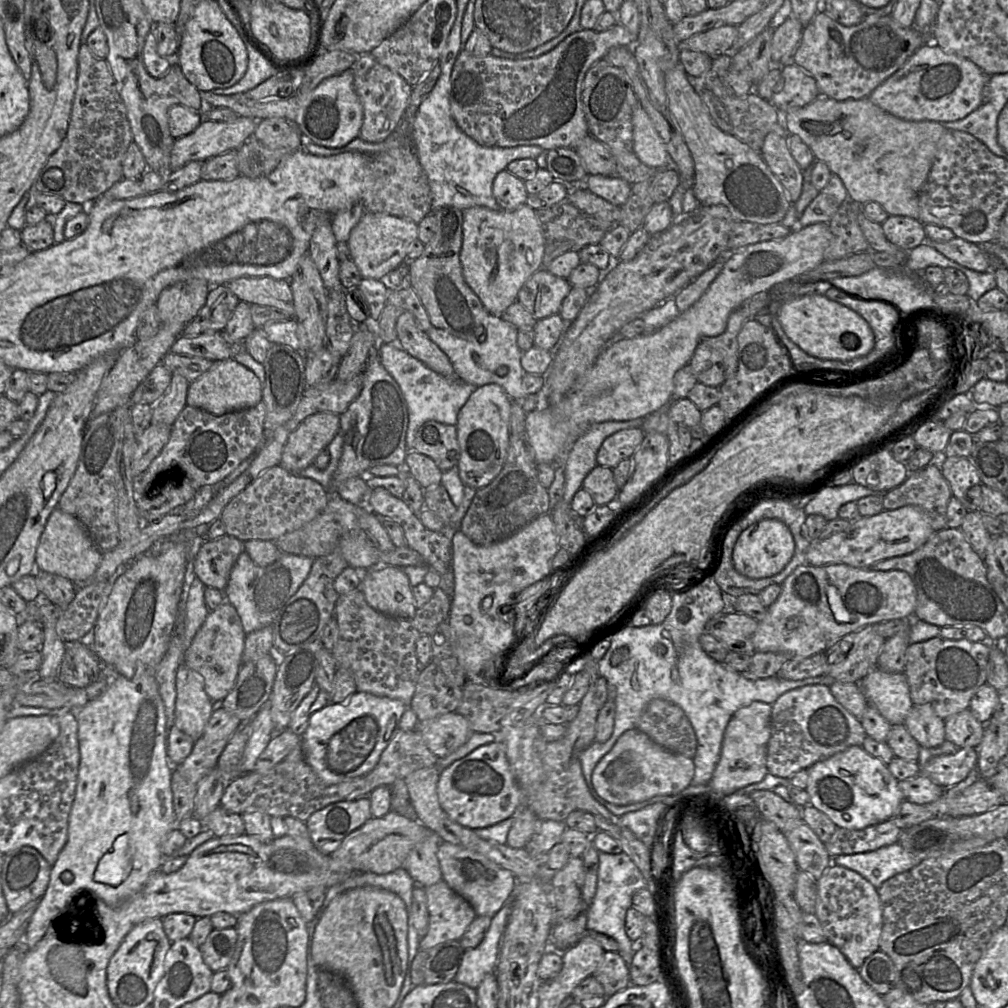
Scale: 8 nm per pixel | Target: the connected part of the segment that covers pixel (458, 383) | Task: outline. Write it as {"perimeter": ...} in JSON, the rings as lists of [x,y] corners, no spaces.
{"perimeter":[[[398,344],[379,346],[380,362],[396,381],[407,406],[408,423],[405,434],[407,451],[412,450],[418,428],[428,420],[443,424],[457,424],[458,413],[470,395],[478,388],[462,379],[444,377],[409,355]]]}

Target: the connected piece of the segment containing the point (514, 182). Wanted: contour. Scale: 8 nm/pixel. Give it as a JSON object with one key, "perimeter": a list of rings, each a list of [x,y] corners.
{"perimeter":[[[507,169],[496,175],[492,188],[496,202],[504,210],[515,210],[526,204],[529,195],[525,182]]]}

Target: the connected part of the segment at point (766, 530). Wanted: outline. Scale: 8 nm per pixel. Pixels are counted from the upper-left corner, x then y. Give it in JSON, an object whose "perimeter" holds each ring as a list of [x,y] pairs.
{"perimeter":[[[765,519],[746,528],[738,537],[733,549],[733,566],[741,575],[762,579],[781,572],[794,555],[795,542],[789,528],[781,521]]]}

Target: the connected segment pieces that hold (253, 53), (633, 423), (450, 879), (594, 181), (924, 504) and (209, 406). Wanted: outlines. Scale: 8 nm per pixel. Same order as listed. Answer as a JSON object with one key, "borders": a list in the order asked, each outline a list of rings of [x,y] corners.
{"borders":[[[[245,42],[245,45],[248,51],[248,66],[244,76],[231,87],[210,90],[213,94],[227,96],[244,94],[279,72],[272,63],[257,52],[249,43]]],[[[637,418],[592,424],[575,442],[563,461],[565,477],[563,501],[570,504],[574,495],[582,488],[585,477],[597,466],[597,452],[607,437],[624,429],[641,428],[643,422],[644,418]]],[[[440,841],[437,857],[443,880],[472,906],[478,916],[493,917],[512,898],[515,876],[486,856],[450,842]]],[[[588,174],[585,185],[592,193],[611,204],[621,207],[626,203],[631,192],[631,184],[617,176]]],[[[931,463],[921,470],[909,472],[906,480],[898,487],[883,494],[883,510],[895,510],[913,505],[923,509],[930,517],[930,524],[935,532],[947,527],[947,505],[952,497],[949,483],[944,478],[938,463]]],[[[234,358],[213,362],[213,366],[208,371],[189,384],[187,406],[221,416],[251,408],[262,400],[262,385],[250,369],[238,363]]]]}

